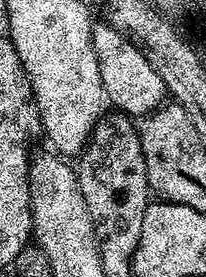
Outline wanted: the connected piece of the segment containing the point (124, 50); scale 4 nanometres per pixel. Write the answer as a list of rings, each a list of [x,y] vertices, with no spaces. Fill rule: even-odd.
[[[104,22],[94,23],[93,49],[99,62],[99,74],[103,78],[106,101],[116,111],[134,118],[144,118],[166,103],[167,93],[163,86],[163,78],[155,74],[151,62],[147,62],[147,58],[127,37],[119,34],[119,30]]]

